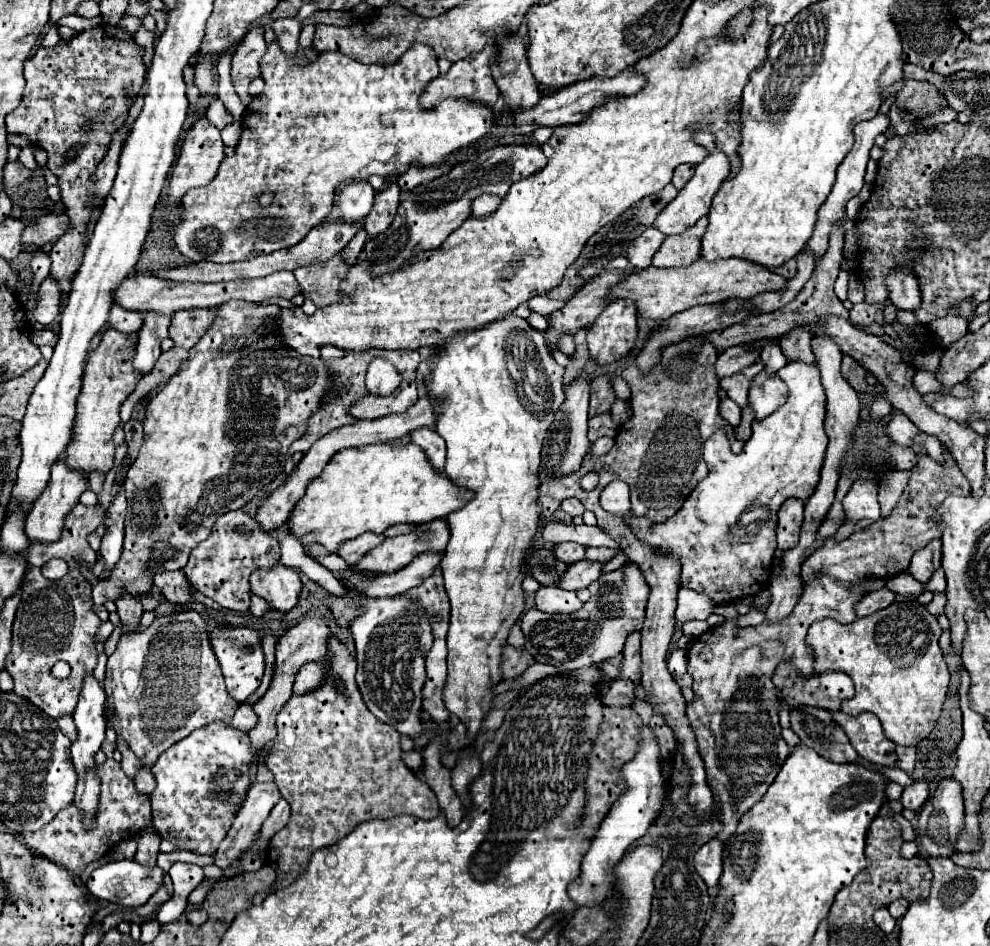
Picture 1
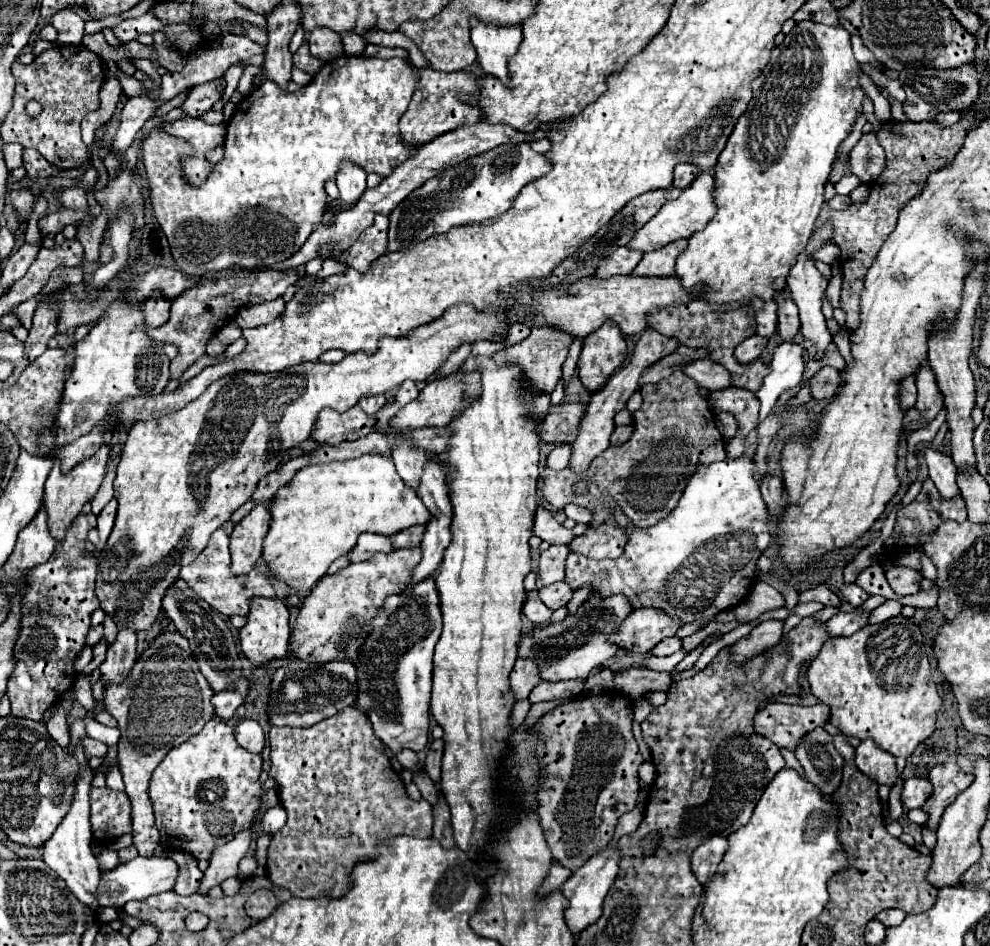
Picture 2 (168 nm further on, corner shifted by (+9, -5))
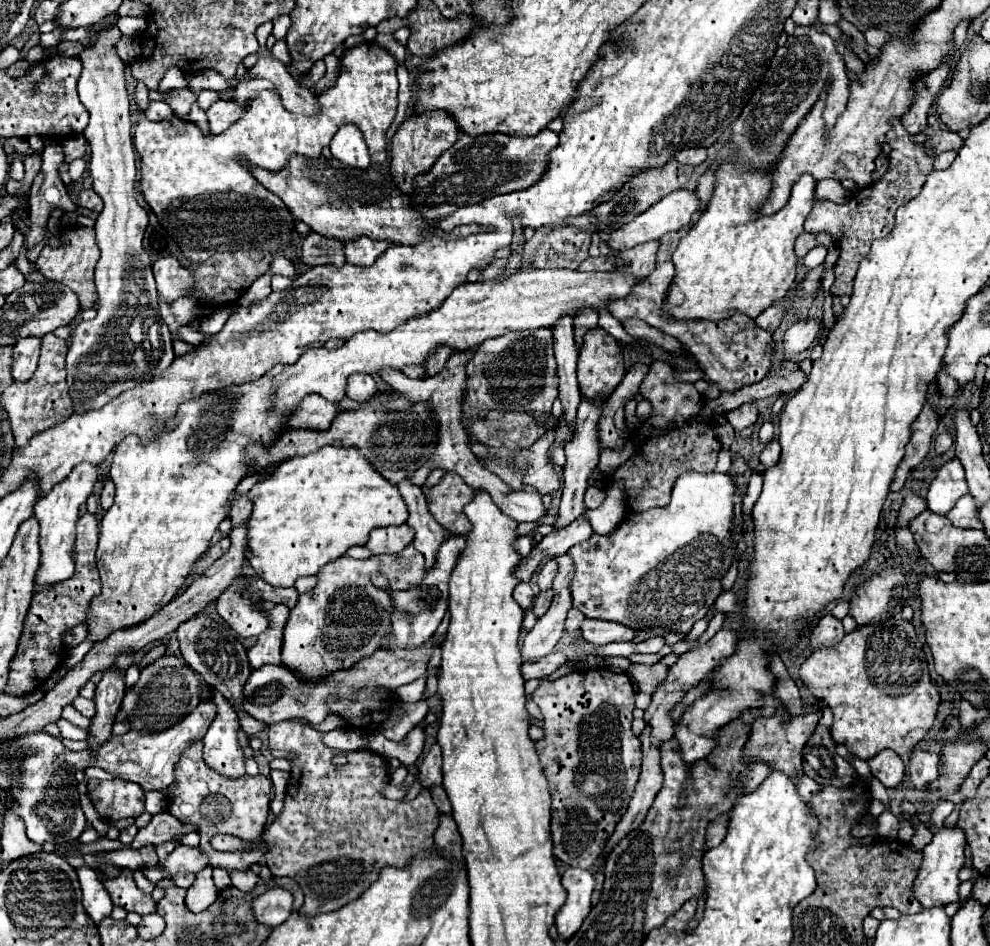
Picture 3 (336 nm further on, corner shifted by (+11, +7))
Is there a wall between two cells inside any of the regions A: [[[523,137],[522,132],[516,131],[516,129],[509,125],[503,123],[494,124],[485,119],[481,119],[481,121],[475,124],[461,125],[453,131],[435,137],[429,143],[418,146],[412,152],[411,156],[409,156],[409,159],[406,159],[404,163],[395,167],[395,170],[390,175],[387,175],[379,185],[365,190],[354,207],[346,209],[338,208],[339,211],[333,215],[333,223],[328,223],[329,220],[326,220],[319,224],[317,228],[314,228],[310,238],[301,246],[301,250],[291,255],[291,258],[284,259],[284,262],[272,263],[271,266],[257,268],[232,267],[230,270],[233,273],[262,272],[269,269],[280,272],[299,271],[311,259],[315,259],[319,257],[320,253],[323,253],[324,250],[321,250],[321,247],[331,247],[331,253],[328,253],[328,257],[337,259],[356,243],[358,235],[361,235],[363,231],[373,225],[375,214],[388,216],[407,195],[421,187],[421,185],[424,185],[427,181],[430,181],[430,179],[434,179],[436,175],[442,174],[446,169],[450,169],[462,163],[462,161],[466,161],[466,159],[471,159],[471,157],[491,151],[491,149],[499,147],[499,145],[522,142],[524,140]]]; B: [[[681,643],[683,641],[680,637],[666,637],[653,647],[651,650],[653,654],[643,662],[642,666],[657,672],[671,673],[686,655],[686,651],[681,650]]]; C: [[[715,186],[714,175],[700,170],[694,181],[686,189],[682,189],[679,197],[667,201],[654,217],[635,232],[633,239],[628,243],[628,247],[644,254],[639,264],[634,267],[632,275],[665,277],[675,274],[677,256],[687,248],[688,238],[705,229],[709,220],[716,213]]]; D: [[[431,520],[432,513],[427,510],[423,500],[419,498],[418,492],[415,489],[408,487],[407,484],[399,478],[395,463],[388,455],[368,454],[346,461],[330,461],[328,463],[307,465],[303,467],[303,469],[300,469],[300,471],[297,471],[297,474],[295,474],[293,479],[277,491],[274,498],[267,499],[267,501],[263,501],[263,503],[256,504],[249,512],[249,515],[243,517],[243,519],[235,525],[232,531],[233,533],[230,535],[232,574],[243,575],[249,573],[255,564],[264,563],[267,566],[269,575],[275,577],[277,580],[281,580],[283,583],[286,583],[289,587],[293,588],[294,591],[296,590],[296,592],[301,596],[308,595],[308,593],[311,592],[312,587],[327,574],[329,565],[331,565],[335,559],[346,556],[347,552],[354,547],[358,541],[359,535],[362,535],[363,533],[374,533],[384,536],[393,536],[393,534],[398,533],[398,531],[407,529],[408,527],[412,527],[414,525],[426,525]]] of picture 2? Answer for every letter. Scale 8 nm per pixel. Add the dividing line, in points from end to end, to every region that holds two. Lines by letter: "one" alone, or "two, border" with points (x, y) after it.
A: one
B: two, border (680, 650), (676, 650), (666, 656), (652, 655)
C: two, border (687, 238), (682, 237), (672, 240), (665, 246), (648, 250), (644, 253)
D: two, border (274, 498), (269, 508), (270, 524), (262, 543), (261, 562)

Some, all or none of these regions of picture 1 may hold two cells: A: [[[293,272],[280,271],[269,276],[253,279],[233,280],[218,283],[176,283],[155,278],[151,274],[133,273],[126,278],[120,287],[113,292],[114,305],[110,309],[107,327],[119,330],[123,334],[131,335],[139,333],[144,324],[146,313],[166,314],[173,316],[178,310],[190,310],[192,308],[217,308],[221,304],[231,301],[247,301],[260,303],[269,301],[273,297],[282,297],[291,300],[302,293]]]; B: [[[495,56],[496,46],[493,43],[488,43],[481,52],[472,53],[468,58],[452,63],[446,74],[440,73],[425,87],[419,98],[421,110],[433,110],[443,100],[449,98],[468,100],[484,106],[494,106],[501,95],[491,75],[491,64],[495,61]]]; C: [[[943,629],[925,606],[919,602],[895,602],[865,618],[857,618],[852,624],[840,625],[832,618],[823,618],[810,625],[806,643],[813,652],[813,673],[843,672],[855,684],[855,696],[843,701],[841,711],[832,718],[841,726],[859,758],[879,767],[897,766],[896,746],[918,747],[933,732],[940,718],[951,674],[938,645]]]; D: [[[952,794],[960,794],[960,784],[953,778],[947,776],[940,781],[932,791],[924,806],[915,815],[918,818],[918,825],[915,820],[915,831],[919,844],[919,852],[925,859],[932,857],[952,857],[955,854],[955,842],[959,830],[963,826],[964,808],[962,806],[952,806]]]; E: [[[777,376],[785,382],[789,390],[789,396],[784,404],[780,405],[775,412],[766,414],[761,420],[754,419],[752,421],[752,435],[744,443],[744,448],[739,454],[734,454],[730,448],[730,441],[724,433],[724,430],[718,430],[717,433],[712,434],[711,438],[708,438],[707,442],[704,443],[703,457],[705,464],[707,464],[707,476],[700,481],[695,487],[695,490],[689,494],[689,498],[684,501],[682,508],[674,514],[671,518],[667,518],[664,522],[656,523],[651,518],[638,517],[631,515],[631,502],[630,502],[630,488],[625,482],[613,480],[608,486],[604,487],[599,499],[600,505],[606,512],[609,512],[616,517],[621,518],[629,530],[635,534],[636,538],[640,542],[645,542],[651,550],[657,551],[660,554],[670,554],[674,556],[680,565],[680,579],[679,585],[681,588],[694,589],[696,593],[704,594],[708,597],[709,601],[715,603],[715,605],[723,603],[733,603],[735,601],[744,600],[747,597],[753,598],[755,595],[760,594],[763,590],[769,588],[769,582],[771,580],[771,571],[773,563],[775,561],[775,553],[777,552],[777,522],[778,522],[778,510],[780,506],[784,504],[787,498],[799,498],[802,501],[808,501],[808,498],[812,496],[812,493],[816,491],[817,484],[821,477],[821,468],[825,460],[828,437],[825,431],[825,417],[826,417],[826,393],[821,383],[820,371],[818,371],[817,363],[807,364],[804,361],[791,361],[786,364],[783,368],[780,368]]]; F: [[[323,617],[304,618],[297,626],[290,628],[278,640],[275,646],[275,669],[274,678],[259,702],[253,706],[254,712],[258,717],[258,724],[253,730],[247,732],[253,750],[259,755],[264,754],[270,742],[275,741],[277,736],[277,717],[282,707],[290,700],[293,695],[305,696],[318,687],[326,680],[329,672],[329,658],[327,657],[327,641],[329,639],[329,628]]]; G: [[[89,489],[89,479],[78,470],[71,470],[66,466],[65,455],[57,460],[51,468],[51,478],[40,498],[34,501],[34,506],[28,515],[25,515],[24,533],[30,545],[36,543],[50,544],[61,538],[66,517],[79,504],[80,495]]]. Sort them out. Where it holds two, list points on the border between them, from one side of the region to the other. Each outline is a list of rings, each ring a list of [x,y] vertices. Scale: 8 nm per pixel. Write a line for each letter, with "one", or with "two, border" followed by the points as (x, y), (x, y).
A: two, border (115, 304), (140, 312), (143, 315)
B: one
C: two, border (841, 711), (853, 716), (863, 712), (871, 712), (880, 722), (883, 733), (896, 745)
D: one
E: one
F: two, border (326, 657), (306, 661), (296, 671), (292, 682), (293, 694)
G: one

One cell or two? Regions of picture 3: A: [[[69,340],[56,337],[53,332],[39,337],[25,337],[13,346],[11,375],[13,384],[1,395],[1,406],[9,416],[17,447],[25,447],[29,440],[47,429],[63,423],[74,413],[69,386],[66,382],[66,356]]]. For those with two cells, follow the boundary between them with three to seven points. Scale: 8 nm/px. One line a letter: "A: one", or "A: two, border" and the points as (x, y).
A: two, border (41, 338), (38, 363), (32, 377), (24, 381), (14, 382)

